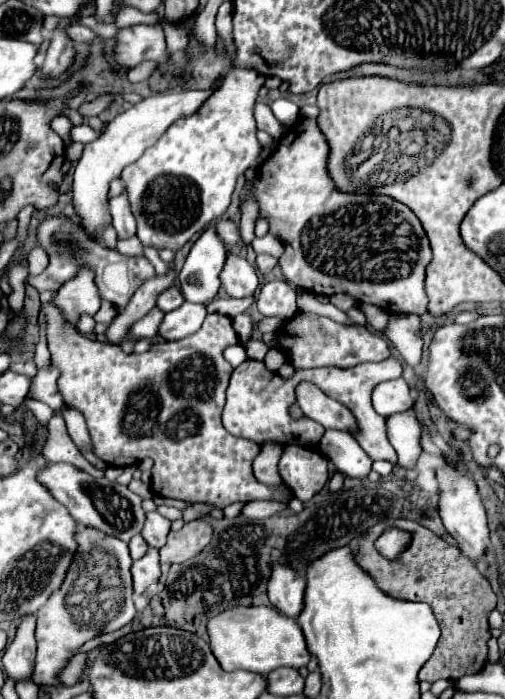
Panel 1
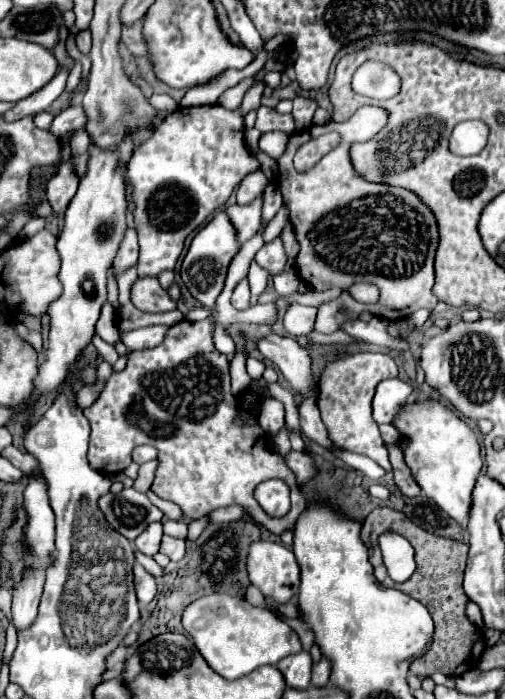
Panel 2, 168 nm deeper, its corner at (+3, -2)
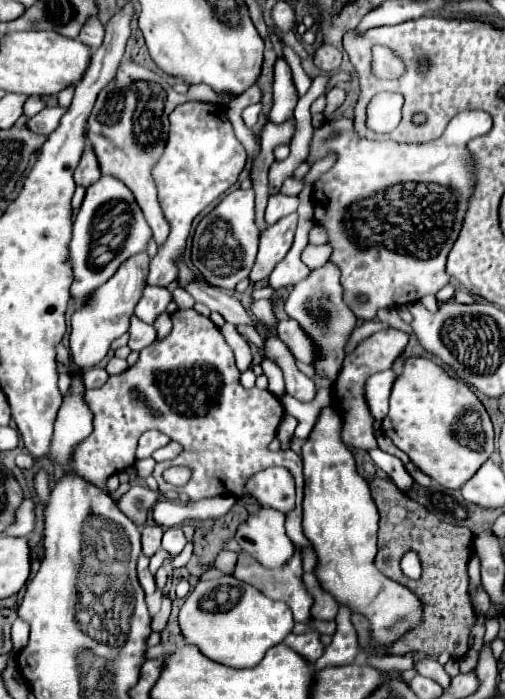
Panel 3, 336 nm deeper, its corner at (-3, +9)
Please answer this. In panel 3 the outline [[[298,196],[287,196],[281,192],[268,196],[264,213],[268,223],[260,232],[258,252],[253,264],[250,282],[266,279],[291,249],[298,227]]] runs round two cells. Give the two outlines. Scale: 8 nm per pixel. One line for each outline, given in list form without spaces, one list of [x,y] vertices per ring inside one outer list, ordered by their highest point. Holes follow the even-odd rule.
[[[281,192],[268,196],[268,202],[264,213],[265,221],[268,225],[277,223],[279,219],[296,212],[298,208],[298,196],[287,196]]]
[[[293,212],[260,232],[258,252],[249,276],[250,282],[256,283],[270,276],[273,268],[291,249],[297,227],[297,212]]]

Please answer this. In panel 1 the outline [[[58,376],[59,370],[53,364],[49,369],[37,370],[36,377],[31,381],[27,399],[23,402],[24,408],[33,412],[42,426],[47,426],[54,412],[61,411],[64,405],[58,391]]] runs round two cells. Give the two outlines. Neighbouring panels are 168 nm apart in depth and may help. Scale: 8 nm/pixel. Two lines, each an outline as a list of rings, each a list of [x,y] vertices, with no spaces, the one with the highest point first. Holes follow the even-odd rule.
[[[53,364],[49,369],[37,370],[36,377],[31,381],[31,387],[27,397],[44,402],[53,412],[61,411],[64,401],[58,391],[58,376],[59,370]]]
[[[27,397],[23,402],[24,408],[33,412],[34,416],[42,426],[47,426],[48,421],[54,416],[53,410],[44,402],[38,401],[35,398]]]

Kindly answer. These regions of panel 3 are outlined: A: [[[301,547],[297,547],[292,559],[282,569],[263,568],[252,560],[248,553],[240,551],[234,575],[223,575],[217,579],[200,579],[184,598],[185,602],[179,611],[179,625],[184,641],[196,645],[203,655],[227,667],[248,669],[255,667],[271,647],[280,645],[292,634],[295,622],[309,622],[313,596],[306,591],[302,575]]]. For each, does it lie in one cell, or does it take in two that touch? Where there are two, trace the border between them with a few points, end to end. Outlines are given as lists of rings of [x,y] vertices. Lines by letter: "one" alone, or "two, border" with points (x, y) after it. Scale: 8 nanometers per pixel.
A: two, border (233, 576), (252, 584), (269, 598), (281, 600), (288, 606), (292, 617), (296, 621)

